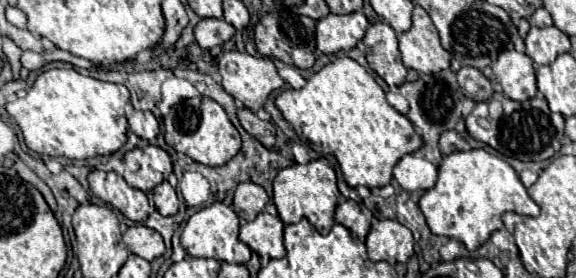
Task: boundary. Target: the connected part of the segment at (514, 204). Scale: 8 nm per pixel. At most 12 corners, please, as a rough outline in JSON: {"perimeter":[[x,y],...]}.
{"perimeter":[[456,151],[418,205],[470,251],[506,211],[538,217],[512,165]]}

